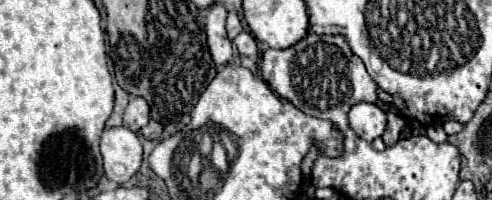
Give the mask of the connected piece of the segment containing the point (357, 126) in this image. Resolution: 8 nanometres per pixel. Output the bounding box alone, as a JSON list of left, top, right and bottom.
[349,103,387,141]

